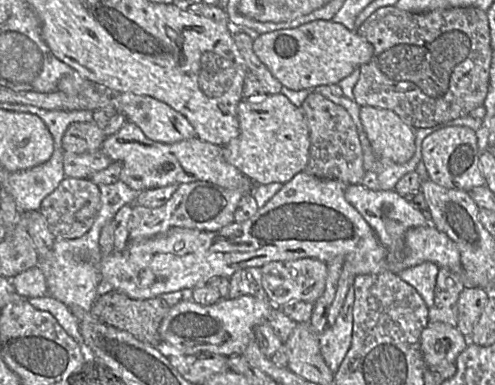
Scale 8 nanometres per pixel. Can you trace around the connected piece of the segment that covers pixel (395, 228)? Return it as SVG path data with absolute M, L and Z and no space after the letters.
M361 183L348 184L345 189L345 199L363 216L373 229L379 242L387 249L388 254L393 255L397 261L402 260L407 231L430 223L422 211L413 207L395 189L374 191L366 188Z

